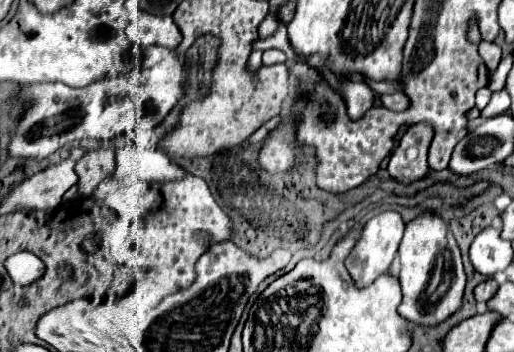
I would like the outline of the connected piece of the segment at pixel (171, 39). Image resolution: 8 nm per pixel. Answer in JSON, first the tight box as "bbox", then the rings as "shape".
{"bbox":[139,17,181,49],"shape":[[[159,17],[157,25],[159,25],[159,31],[153,31],[153,35],[149,35],[149,37],[141,37],[139,35],[139,43],[143,47],[161,45],[161,47],[175,49],[181,43],[181,31],[179,31],[179,27],[177,25],[173,27],[171,17]]]}

